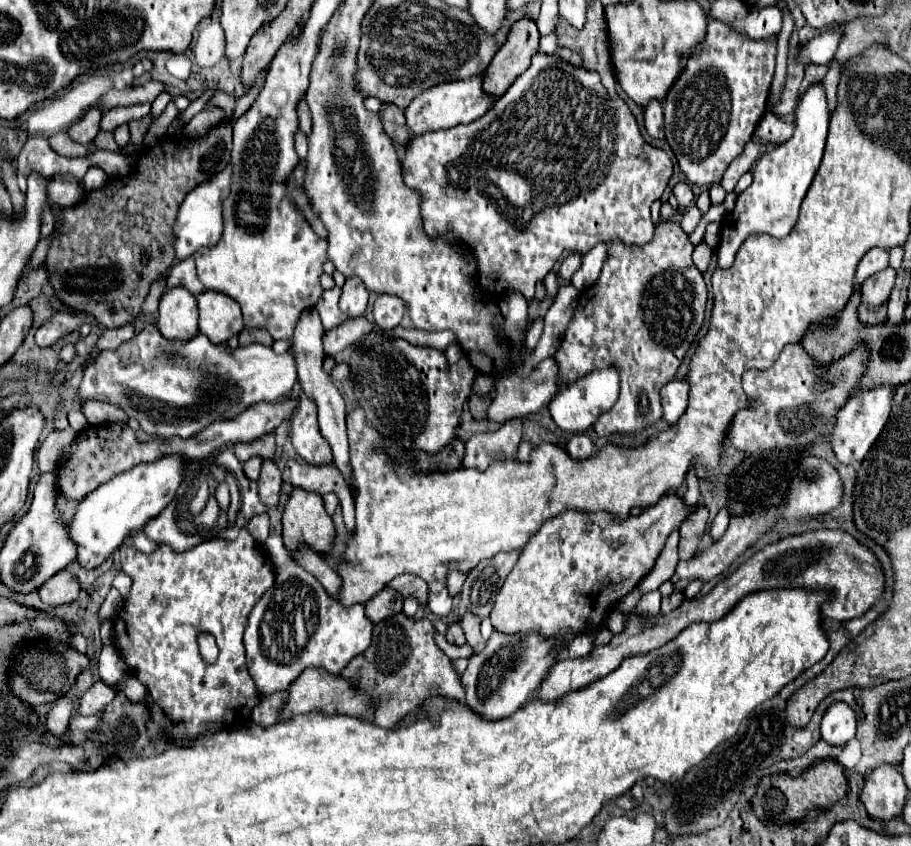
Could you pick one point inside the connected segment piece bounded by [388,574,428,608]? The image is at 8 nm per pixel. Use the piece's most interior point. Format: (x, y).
(408, 584)

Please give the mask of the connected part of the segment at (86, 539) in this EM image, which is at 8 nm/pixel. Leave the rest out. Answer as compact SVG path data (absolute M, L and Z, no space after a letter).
M164 456L154 462L142 462L126 472L114 474L110 480L102 482L94 492L86 494L72 520L68 522L68 536L76 544L76 562L86 568L98 568L116 548L120 548L136 530L142 530L148 520L152 520L164 506L174 498L176 488L182 482L184 464L178 456Z

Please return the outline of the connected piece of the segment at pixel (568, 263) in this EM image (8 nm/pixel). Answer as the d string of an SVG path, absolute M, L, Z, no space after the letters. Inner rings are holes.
M572 254L572 256L568 256L562 264L560 264L560 270L558 270L558 276L562 278L562 280L570 280L572 278L572 274L580 268L580 262L582 262L582 254Z

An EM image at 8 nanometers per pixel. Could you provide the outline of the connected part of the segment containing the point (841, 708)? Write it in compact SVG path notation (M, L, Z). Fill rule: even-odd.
M844 702L832 704L822 718L820 732L822 740L830 746L844 746L856 734L856 716L852 714L852 708L844 706Z

